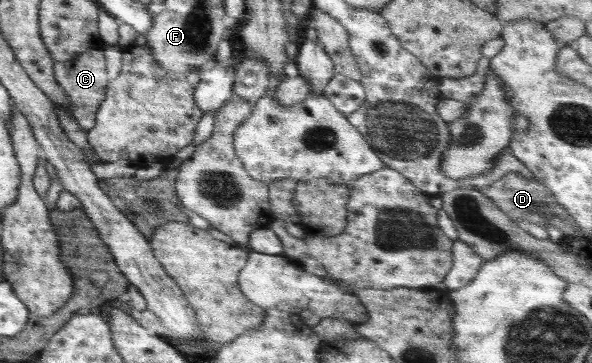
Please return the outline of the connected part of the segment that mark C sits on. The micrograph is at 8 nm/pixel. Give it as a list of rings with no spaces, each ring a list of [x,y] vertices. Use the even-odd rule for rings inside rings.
[[[101,49],[87,50],[87,52],[79,54],[74,61],[53,62],[55,80],[69,95],[73,117],[83,131],[88,131],[95,126],[97,111],[105,100],[106,86],[110,82],[105,66],[105,55]]]

